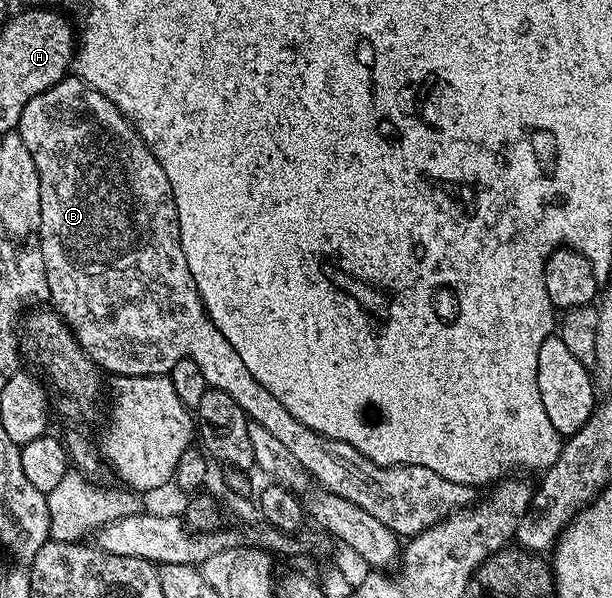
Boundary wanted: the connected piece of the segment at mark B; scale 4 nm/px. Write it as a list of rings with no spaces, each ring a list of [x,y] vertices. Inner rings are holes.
[[[75,76],[66,77],[58,84],[51,86],[46,92],[34,96],[34,100],[30,100],[30,104],[26,104],[26,108],[22,108],[18,132],[22,136],[22,144],[26,144],[26,152],[30,152],[30,156],[34,156],[34,168],[38,168],[38,180],[40,181],[40,229],[38,231],[40,243],[38,243],[38,249],[46,268],[46,280],[50,284],[51,309],[64,319],[78,340],[78,344],[86,352],[86,356],[90,360],[94,360],[94,364],[99,366],[101,371],[108,373],[109,370],[112,376],[134,378],[168,376],[171,375],[174,364],[178,364],[183,358],[189,358],[191,362],[202,368],[202,376],[206,376],[211,389],[221,390],[234,396],[234,400],[238,400],[238,404],[246,411],[249,419],[262,424],[262,428],[266,428],[266,432],[271,432],[286,447],[286,452],[290,452],[290,456],[294,456],[294,460],[300,462],[301,468],[312,478],[314,476],[320,481],[317,483],[323,489],[350,500],[350,504],[356,504],[358,508],[362,508],[362,512],[370,512],[370,516],[374,516],[374,520],[382,520],[382,524],[386,524],[386,528],[390,528],[401,539],[412,539],[416,534],[422,533],[423,530],[437,525],[444,518],[448,518],[456,510],[471,507],[477,501],[477,491],[473,487],[454,484],[450,480],[438,476],[438,472],[430,472],[430,468],[379,466],[371,462],[362,452],[354,449],[348,442],[335,442],[333,438],[322,437],[318,432],[306,428],[306,424],[302,424],[294,416],[290,416],[290,412],[286,412],[286,408],[282,408],[282,404],[276,397],[266,388],[262,388],[262,384],[258,384],[258,380],[254,380],[254,376],[250,376],[250,372],[246,368],[246,364],[242,364],[242,358],[238,356],[238,352],[234,352],[234,348],[226,340],[226,336],[222,336],[220,329],[210,320],[210,316],[204,310],[204,302],[200,299],[200,293],[194,284],[194,276],[190,276],[190,268],[186,264],[186,256],[182,252],[176,201],[172,195],[170,180],[166,180],[166,172],[162,172],[162,164],[158,164],[156,157],[152,155],[146,143],[141,140],[140,135],[136,132],[136,127],[124,117],[124,113],[105,94],[99,94],[93,86],[87,86]]]

